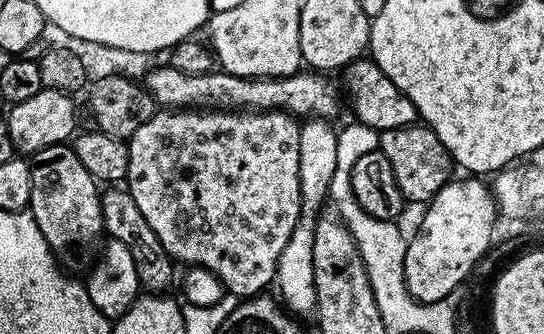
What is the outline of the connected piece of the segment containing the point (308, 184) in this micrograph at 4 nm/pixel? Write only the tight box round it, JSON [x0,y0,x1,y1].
[275,118,338,315]

